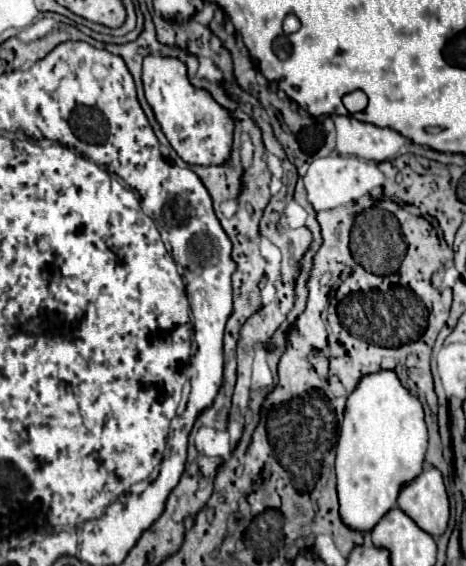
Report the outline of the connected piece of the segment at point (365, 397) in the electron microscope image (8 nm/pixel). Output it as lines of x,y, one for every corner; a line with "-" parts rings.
392,370
368,374
346,402
336,444
336,478
342,522
366,534
396,506
400,490
424,470
428,432
418,398
412,398

